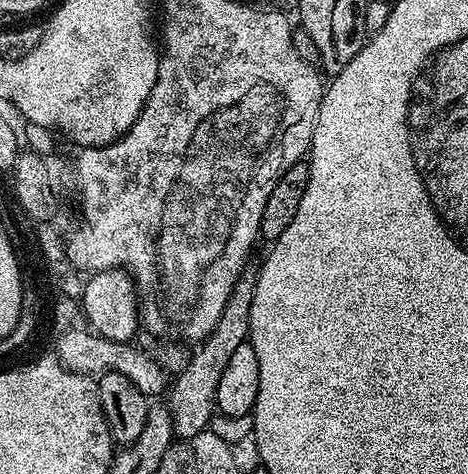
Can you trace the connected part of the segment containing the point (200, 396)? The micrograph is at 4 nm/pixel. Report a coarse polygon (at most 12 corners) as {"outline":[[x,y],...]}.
{"outline":[[243,271],[216,329],[169,384],[178,439],[210,426],[216,385],[250,337],[258,276]]}

